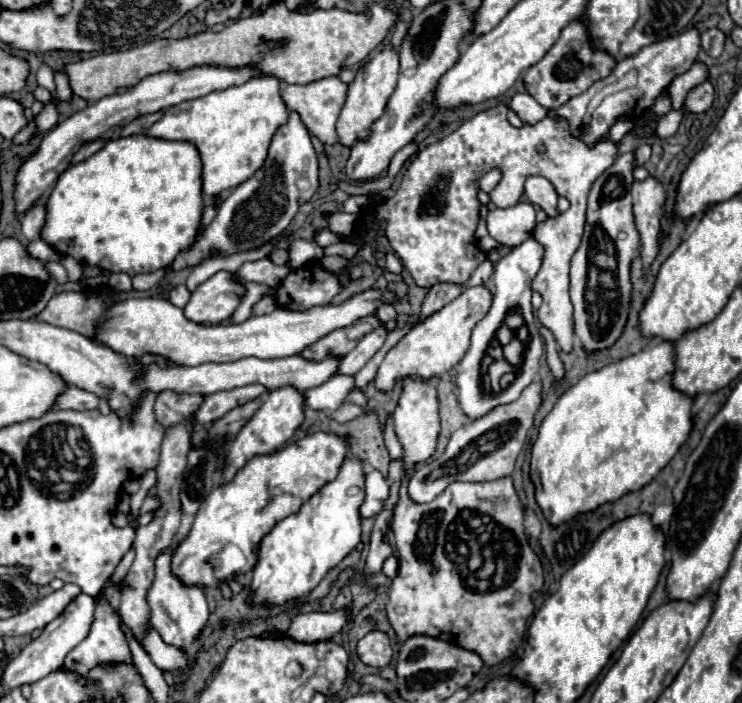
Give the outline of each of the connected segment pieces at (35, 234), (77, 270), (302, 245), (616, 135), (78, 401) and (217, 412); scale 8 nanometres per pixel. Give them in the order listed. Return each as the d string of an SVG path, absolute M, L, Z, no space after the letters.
M38 200L22 218L22 234L28 240L40 240L46 224L46 200Z
M62 256L60 264L66 268L70 282L80 282L84 278L84 266L78 260L74 260L72 256Z
M294 240L290 244L290 264L294 270L302 264L308 264L312 260L320 260L324 256L324 248L320 248L316 242L308 240Z
M630 118L616 120L616 122L612 124L612 128L610 128L610 140L620 142L620 140L626 136L626 132L628 132L628 130L632 130L632 128L634 128L634 122L632 122Z
M68 386L64 394L58 396L58 402L54 410L58 408L70 408L70 410L96 410L98 408L98 396L84 392L80 388Z
M250 384L250 386L242 386L242 388L232 388L232 390L208 394L208 396L204 396L204 402L196 412L196 420L200 424L208 424L212 420L218 420L228 410L232 410L238 404L244 404L252 398L258 398L264 392L266 392L266 388L262 384Z

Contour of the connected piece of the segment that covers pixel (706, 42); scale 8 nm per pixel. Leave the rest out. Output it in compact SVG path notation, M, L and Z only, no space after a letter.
M716 28L706 30L706 32L702 32L702 50L706 54L710 54L712 58L718 58L722 54L722 50L724 50L724 40L726 38L724 38L724 34L720 30L716 30Z

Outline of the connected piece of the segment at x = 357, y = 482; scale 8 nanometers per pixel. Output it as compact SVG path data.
M346 458L336 480L320 488L302 508L280 520L258 546L258 562L252 570L250 602L258 606L282 606L310 594L318 582L338 566L360 542L358 506L364 500L362 462Z

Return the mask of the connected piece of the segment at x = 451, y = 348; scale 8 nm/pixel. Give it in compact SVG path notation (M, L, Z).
M486 286L466 288L442 310L426 316L422 322L410 328L410 332L382 360L378 374L374 378L376 388L388 392L398 380L406 376L418 376L422 380L428 380L432 376L442 376L448 370L452 370L452 366L458 364L466 354L466 348L470 348L470 332L474 324L478 324L478 320L482 320L482 316L486 316L486 312L490 310L490 300L492 294Z

